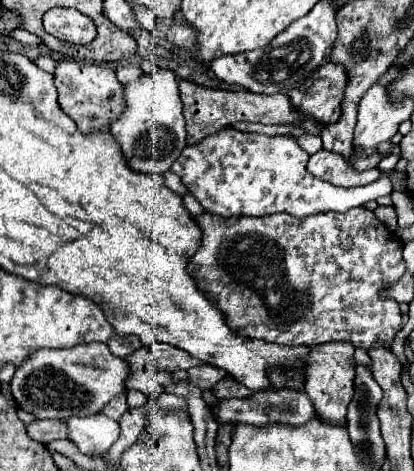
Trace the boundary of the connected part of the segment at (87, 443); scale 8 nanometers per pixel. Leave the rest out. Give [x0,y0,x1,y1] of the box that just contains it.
[68,414,120,454]

